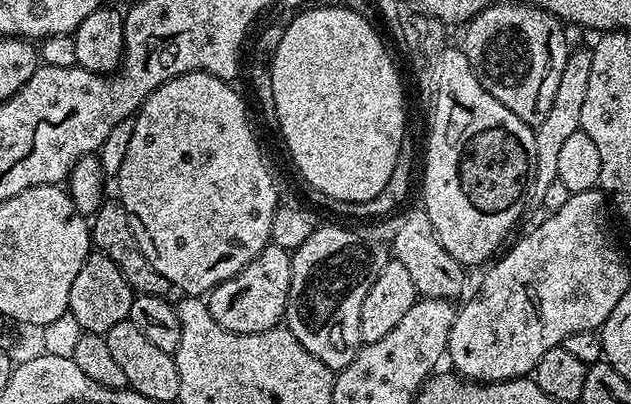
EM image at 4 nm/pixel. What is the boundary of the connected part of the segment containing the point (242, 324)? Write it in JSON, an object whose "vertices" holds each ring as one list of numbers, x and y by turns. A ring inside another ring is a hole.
{"vertices":[[268,245,252,262,245,264,229,280,217,284,206,295,205,301,213,320,229,332,252,334,265,332,284,321,289,300,291,279,291,254,280,246]]}

